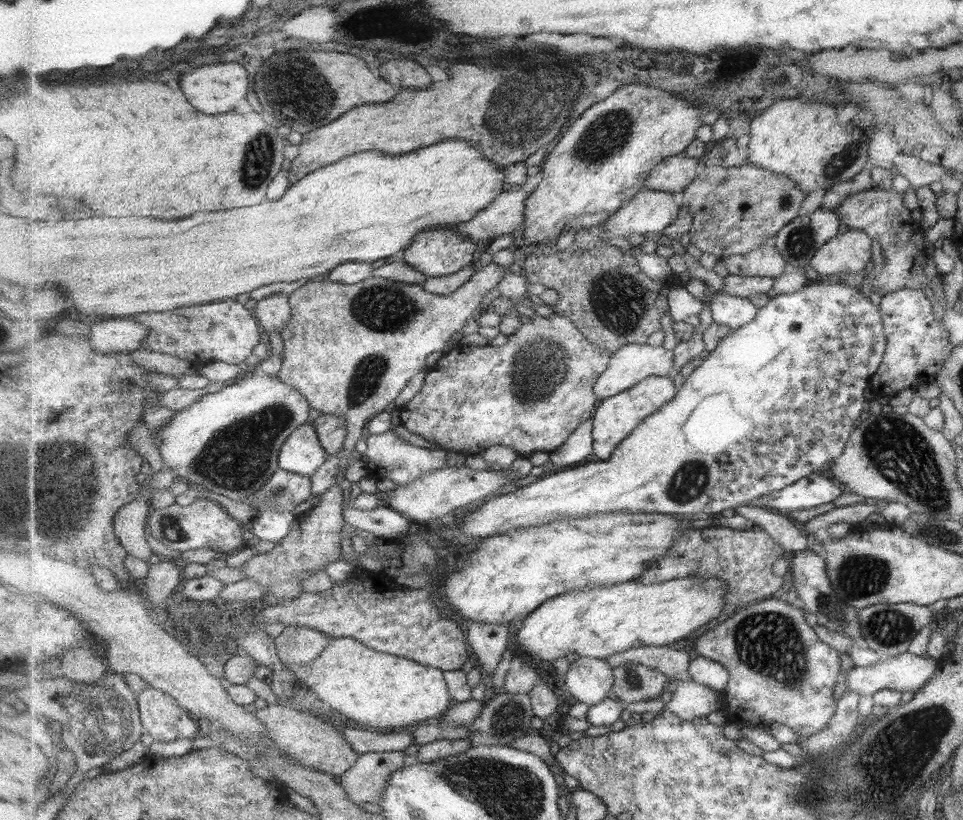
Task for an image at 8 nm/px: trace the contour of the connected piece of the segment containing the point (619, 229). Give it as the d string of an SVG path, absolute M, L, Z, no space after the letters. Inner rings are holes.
M645 188L606 222L604 238L619 236L627 239L631 234L655 237L679 219L680 206L675 194Z

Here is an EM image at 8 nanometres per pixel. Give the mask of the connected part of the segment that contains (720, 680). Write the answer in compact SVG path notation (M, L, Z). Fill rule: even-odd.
M697 654L690 665L690 674L692 681L711 687L721 694L726 691L730 680L730 670L726 666Z

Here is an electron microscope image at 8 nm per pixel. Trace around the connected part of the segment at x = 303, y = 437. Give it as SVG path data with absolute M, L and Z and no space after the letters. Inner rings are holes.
M308 422L297 428L282 446L280 468L313 478L328 457L315 425Z

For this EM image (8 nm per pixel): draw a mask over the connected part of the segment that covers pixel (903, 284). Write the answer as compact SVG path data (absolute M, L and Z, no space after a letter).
M891 188L863 189L855 195L841 202L841 206L835 210L839 221L842 221L849 231L863 231L870 240L877 240L881 249L881 270L873 278L870 290L887 294L901 290L902 288L927 288L929 280L925 277L925 254L923 250L917 250L911 246L911 236L917 230L915 220L911 218L911 212L901 204L901 195L895 194Z

